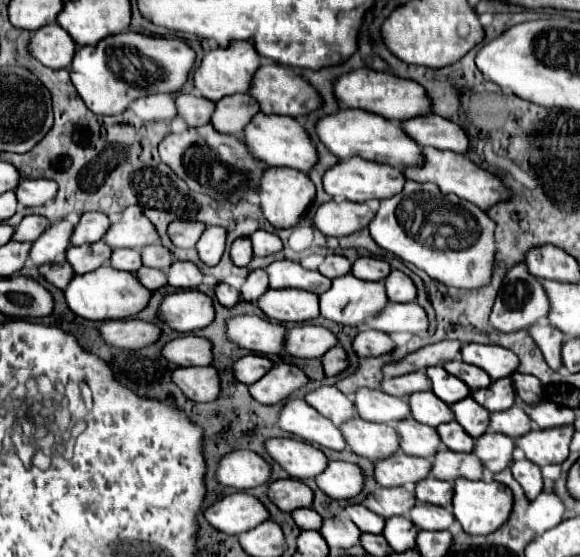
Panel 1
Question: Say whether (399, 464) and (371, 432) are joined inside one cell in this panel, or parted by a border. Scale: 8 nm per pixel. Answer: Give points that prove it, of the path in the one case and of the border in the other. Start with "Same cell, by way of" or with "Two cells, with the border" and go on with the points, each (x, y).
Two cells, with the border (374, 462), (374, 460), (388, 459), (390, 456), (393, 456), (395, 455), (395, 453), (399, 452), (399, 436)

